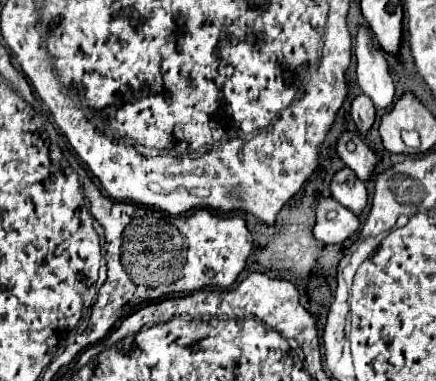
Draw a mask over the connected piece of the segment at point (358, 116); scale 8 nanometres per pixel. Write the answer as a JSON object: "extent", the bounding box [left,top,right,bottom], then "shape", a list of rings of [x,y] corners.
{"extent":[350,93,376,133],"shape":[[[360,93],[360,95],[352,101],[352,105],[350,105],[350,115],[352,115],[356,127],[360,129],[360,133],[366,133],[366,131],[372,127],[372,123],[374,123],[376,107],[374,107],[374,103],[370,101],[370,97],[366,97],[366,95]]]}

